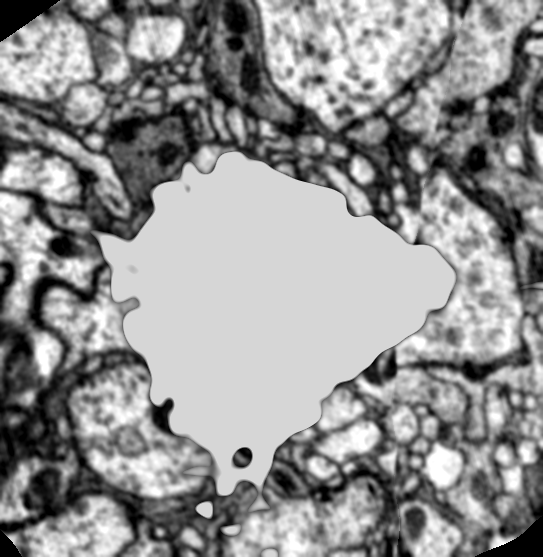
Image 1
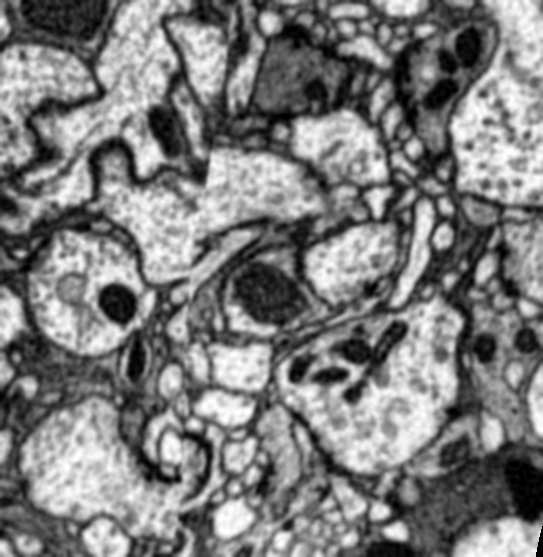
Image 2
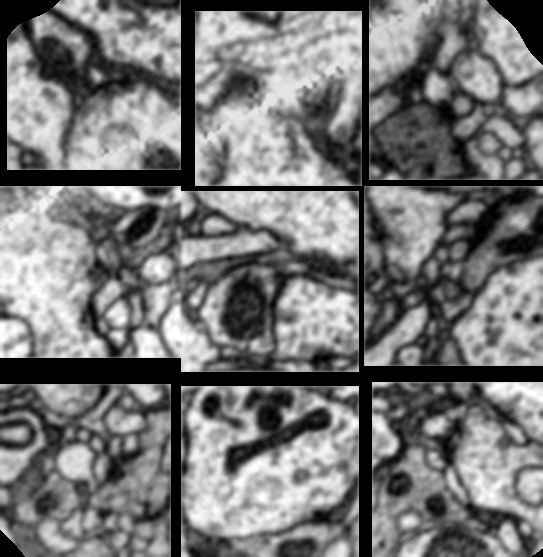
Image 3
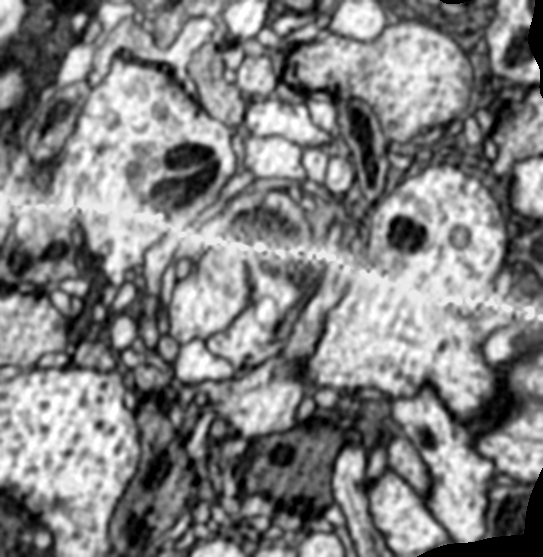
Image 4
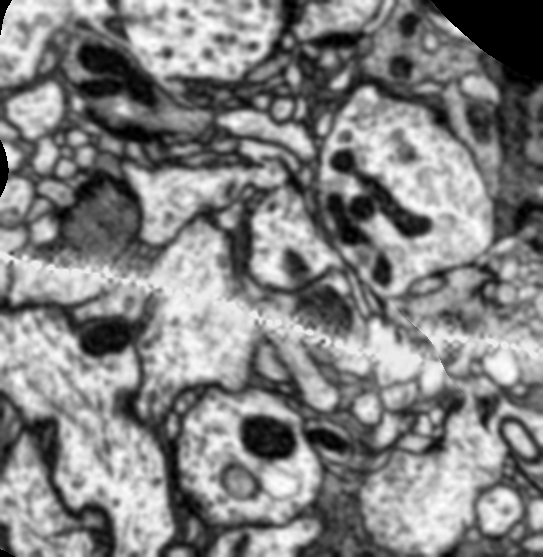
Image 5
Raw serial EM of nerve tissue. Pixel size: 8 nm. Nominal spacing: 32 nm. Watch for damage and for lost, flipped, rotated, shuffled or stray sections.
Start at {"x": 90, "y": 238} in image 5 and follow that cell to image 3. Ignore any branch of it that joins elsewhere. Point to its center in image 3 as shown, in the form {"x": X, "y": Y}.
{"x": 405, "y": 137}

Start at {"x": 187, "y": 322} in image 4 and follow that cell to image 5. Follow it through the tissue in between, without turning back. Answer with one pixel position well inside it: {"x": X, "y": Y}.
{"x": 287, "y": 241}

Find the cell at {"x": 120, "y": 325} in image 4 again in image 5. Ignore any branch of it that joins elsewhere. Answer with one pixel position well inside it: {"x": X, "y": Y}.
{"x": 282, "y": 108}

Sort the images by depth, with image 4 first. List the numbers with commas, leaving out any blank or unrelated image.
4, 1, 2, 3, 5

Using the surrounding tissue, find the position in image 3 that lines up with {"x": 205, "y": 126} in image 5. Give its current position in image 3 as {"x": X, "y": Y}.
{"x": 465, "y": 277}

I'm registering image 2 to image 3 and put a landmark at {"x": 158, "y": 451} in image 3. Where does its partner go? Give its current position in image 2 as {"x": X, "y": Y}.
{"x": 291, "y": 442}

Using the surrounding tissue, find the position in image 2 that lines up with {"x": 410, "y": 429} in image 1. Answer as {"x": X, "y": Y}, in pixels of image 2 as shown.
{"x": 238, "y": 466}

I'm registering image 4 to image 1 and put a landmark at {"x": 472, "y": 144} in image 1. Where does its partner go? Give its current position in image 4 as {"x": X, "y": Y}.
{"x": 51, "y": 261}

